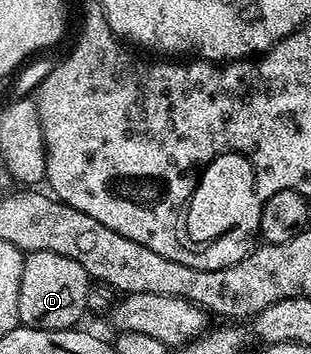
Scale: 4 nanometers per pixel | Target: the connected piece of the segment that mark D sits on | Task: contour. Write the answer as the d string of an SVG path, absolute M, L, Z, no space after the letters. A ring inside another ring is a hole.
M28 252L23 258L21 286L17 294L17 310L20 325L28 328L44 328L59 332L62 328L75 328L83 312L88 311L87 289L89 277L73 258L65 258L52 252Z

